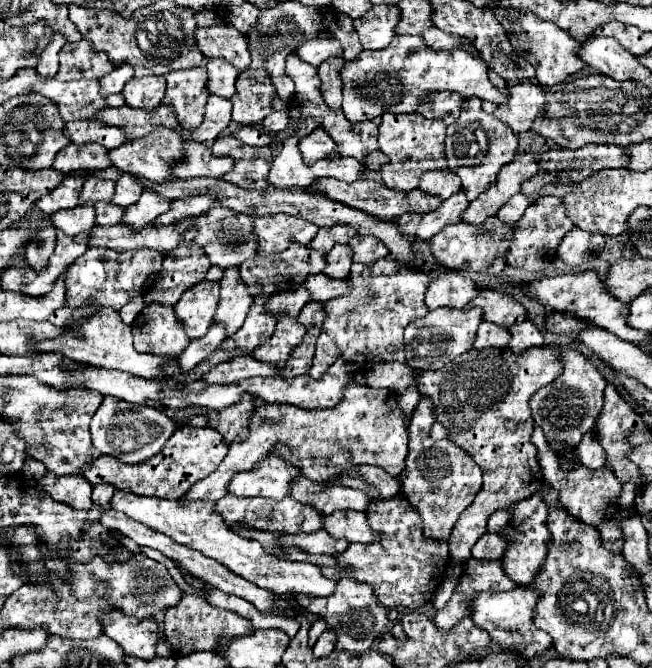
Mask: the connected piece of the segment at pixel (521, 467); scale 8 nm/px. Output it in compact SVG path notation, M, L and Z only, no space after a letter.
M561 346L529 348L523 356L507 352L507 348L471 348L451 360L451 364L445 364L443 370L425 370L419 374L419 392L433 398L437 422L449 430L449 438L467 450L483 470L483 486L477 500L459 516L451 532L451 562L471 558L471 548L487 532L487 518L495 510L511 510L517 502L543 488L545 480L539 468L537 448L531 442L535 422L531 420L529 400L539 388L551 384L563 372L559 352L563 352Z

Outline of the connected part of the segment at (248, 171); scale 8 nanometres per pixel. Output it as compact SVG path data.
M253 158L253 160L239 160L235 164L233 172L227 172L223 180L237 184L241 188L257 188L267 190L271 184L267 180L271 164L265 158Z

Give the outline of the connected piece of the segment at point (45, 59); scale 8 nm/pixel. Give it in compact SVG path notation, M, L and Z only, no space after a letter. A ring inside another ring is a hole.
M55 36L51 40L51 44L43 50L41 58L39 58L39 64L35 66L35 70L45 76L45 78L53 78L57 74L57 52L61 50L61 46L65 44L67 40L63 36Z

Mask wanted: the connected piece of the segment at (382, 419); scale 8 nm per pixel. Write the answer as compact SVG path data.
M349 384L343 390L343 402L339 402L337 408L303 410L291 408L289 404L261 404L255 408L251 418L247 440L235 440L219 468L211 476L195 482L185 498L217 502L227 494L231 478L239 472L251 470L271 452L275 444L279 454L301 468L303 476L313 482L325 482L331 476L341 476L345 470L359 464L377 464L391 476L399 476L408 454L408 432L397 394L389 388L377 390L371 386Z

